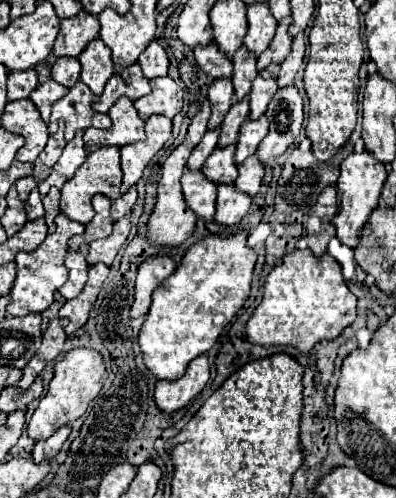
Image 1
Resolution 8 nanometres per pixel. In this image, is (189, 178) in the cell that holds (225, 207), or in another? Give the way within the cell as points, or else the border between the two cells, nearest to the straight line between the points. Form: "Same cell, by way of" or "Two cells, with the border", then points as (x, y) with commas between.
Two cells, with the border (214, 219), (216, 213), (218, 185)

